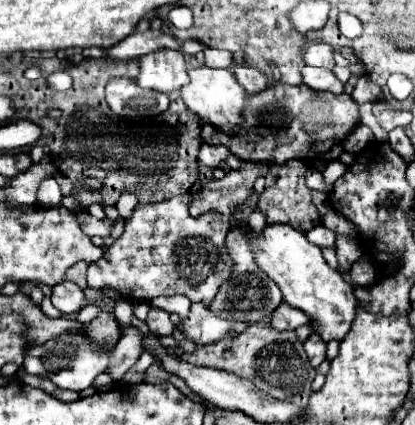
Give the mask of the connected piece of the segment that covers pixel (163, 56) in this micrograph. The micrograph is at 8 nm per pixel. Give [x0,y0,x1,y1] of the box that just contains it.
[136,50,186,94]

